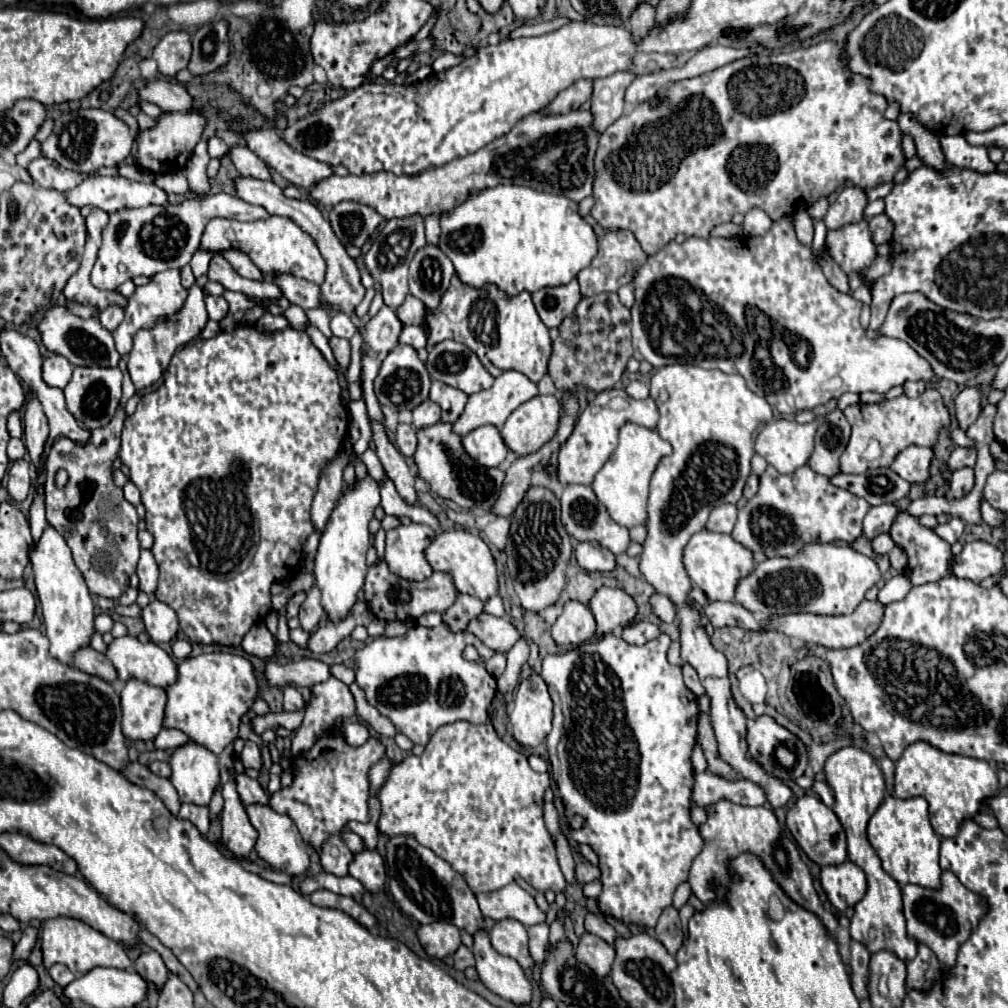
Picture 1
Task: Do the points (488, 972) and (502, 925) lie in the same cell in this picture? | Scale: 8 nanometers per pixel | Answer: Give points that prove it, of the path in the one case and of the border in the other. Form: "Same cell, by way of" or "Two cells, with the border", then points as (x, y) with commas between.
Two cells, with the border (490, 931), (489, 938), (491, 941), (491, 946), (499, 954), (517, 960), (517, 962), (521, 965), (521, 968), (523, 968), (523, 970), (527, 974)

